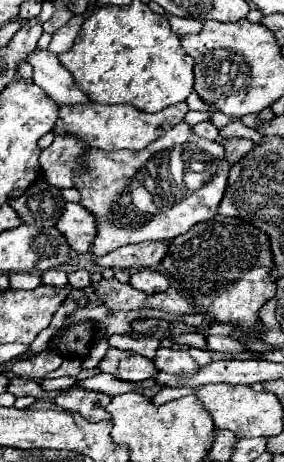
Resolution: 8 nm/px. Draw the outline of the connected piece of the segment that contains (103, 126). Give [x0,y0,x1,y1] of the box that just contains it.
[54,102,188,150]

